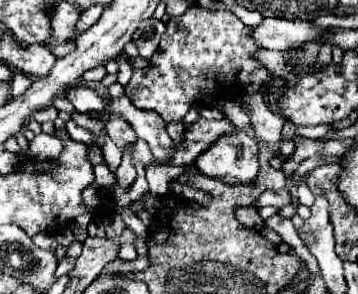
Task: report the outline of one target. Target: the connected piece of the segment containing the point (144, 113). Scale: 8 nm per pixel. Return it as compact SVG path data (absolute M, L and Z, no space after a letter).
M127 96L111 98L109 102L111 102L111 110L115 110L115 114L125 118L129 126L137 132L137 138L149 144L155 160L159 164L167 162L167 158L173 154L175 144L165 130L163 118L159 118L159 114L155 114L153 110L139 110Z

